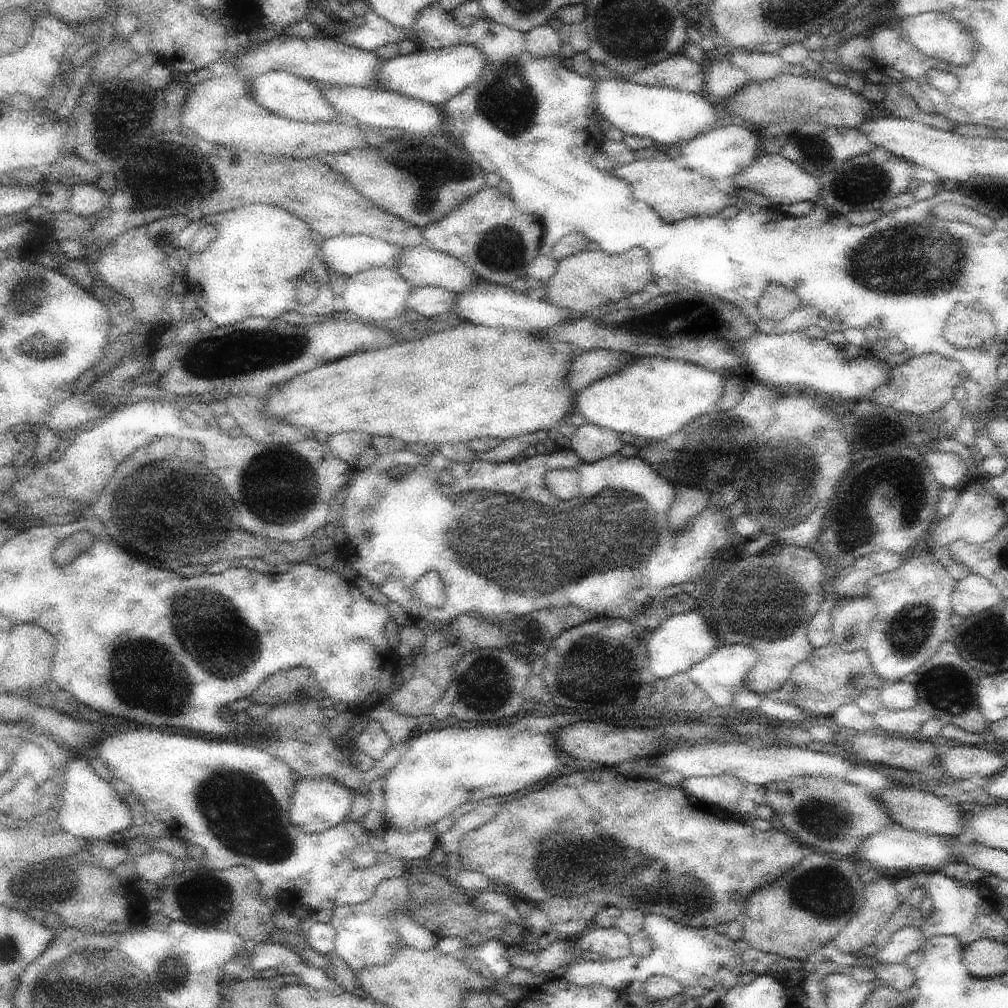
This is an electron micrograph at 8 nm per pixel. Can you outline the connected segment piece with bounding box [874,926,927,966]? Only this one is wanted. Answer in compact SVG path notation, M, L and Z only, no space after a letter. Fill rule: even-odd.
M910 926L897 930L892 940L878 952L876 961L878 966L886 963L905 963L914 951L922 950L927 938L920 927Z

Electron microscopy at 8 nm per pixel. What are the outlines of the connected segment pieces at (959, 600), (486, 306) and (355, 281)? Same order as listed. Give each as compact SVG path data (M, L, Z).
M969 572L957 583L951 603L953 612L966 618L992 608L1002 599L1002 594L992 582L982 575Z
M482 281L473 289L455 294L453 311L462 321L474 324L484 324L484 326L504 326L512 330L524 331L528 334L542 333L552 330L557 324L566 319L574 317L567 309L548 304L544 299L536 300L531 298L519 285L499 285Z
M372 267L357 272L349 277L344 291L344 304L351 314L363 322L380 325L391 318L396 318L407 308L413 286L406 282L394 267Z

